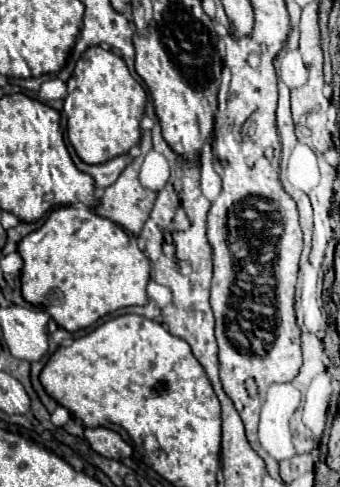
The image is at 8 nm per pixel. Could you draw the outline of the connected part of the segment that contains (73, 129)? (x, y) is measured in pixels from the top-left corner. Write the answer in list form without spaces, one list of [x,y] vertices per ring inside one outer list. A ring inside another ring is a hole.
[[[90,47],[84,51],[84,55],[78,59],[72,77],[68,79],[68,97],[64,99],[64,111],[66,111],[68,141],[72,143],[76,155],[84,163],[104,163],[116,155],[128,153],[130,147],[140,143],[140,119],[144,115],[146,107],[146,91],[144,87],[130,75],[124,59],[120,55],[114,55],[108,49],[102,47]]]

